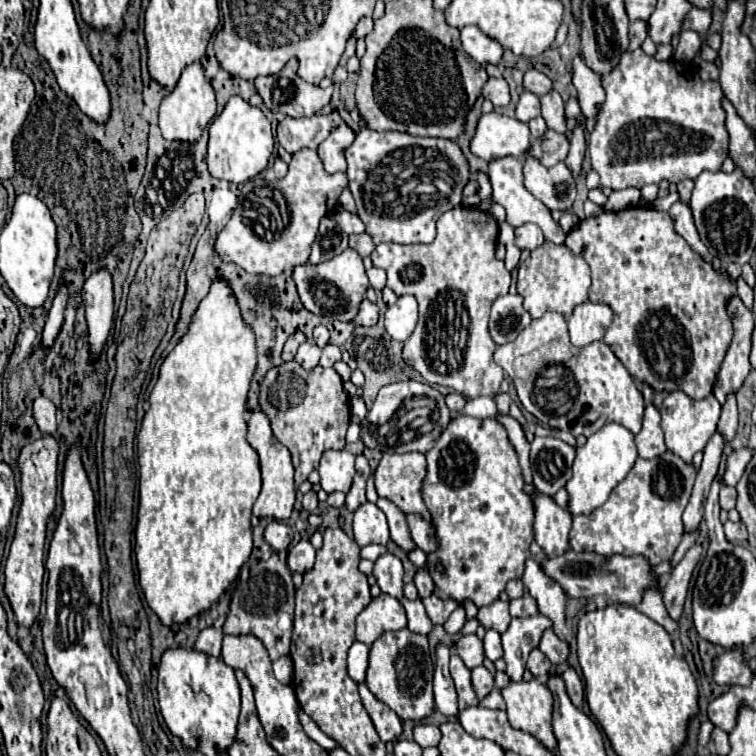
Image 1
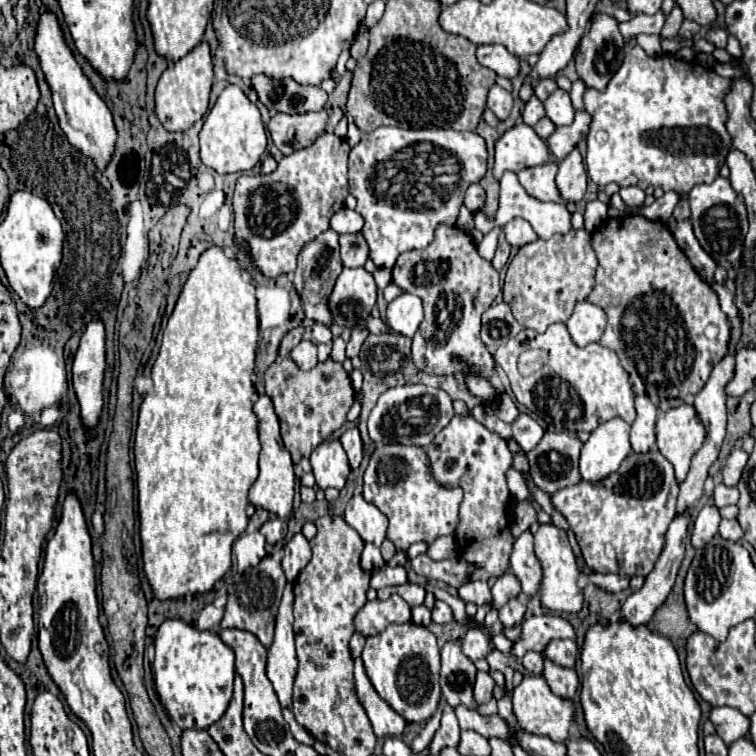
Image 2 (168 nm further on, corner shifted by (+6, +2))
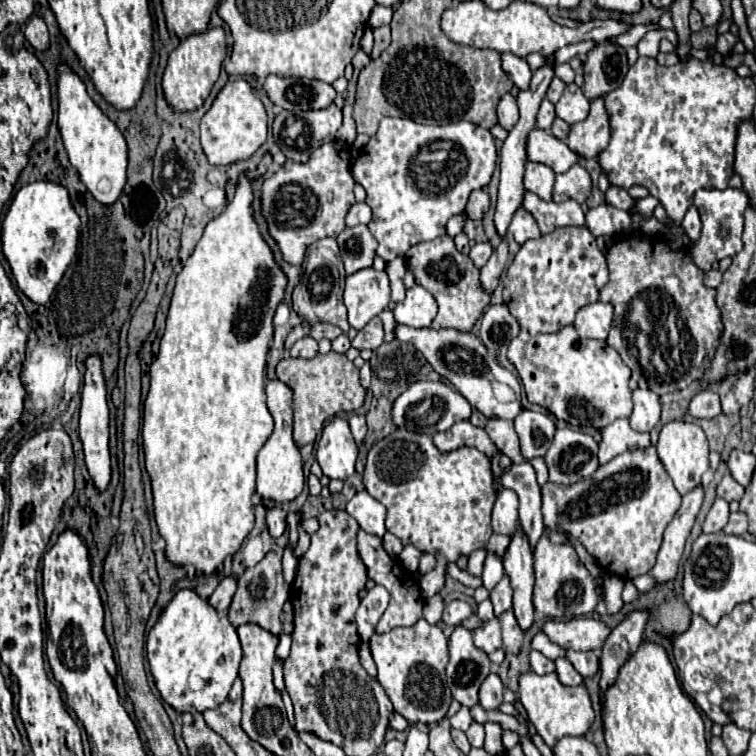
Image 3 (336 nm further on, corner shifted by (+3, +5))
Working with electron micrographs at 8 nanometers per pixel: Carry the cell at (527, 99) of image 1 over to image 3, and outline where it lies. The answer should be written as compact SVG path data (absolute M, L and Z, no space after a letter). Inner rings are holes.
M545 98L541 102L541 108L539 108L539 114L537 114L537 128L543 128L543 130L549 130L551 124L555 120L555 106Z

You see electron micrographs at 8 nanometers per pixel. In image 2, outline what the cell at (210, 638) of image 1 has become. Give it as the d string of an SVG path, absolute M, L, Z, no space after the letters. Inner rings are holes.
M206 605L198 619L196 619L196 627L200 627L200 631L220 631L220 619L224 615L224 609L216 609L214 605Z

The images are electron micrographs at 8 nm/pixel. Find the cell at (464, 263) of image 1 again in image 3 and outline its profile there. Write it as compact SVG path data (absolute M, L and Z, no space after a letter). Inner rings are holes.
M439 236L431 242L415 244L407 252L407 268L415 274L415 282L429 290L439 304L439 312L433 320L433 328L457 328L457 330L471 330L483 310L489 306L491 296L479 288L479 270L469 260L469 256L461 254L453 238Z

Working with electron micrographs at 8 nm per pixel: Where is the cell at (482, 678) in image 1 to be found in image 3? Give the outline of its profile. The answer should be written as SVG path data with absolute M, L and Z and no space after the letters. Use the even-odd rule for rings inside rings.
M489 674L485 678L485 682L481 684L481 690L479 690L479 704L483 706L483 710L499 710L501 702L503 702L503 682L499 680L497 674Z

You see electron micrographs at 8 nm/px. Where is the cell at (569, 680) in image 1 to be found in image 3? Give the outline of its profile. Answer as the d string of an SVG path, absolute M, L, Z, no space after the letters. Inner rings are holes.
M557 658L557 676L565 686L579 686L583 682L583 676L573 668L573 664L567 658Z

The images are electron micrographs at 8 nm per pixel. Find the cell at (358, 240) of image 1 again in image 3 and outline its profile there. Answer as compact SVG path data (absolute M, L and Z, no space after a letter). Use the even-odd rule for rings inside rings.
M361 224L361 226L345 228L337 236L337 244L339 244L343 264L345 264L345 274L353 274L373 264L377 240L371 236L367 226Z

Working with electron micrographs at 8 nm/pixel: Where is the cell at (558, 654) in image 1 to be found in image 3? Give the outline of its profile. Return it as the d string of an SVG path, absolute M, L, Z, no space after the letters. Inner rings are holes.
M567 650L567 660L575 666L575 670L583 676L583 678L593 678L599 670L599 658L595 652L575 652L575 650Z

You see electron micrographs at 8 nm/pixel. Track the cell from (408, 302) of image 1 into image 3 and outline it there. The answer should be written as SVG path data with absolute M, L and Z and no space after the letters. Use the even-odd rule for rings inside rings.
M413 286L407 290L407 298L399 302L393 312L399 324L411 328L425 328L433 322L437 314L437 302L423 286Z

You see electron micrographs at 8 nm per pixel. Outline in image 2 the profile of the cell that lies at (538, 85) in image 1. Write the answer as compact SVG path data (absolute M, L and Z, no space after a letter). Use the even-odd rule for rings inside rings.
M542 79L538 85L536 85L536 91L534 91L534 95L540 99L540 101L544 101L552 91L556 89L556 83L552 81L552 79Z

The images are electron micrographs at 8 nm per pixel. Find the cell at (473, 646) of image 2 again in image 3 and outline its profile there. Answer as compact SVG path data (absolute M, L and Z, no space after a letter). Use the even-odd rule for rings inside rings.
M497 618L483 622L483 626L475 630L475 646L485 650L487 654L491 654L503 646L501 644L501 628L499 628Z

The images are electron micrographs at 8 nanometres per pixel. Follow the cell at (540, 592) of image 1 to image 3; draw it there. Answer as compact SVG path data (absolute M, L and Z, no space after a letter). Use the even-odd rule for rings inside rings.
M529 462L513 464L509 474L501 476L501 486L511 488L519 496L519 522L529 538L531 548L535 548L545 526L541 516L541 486L537 484L535 468Z

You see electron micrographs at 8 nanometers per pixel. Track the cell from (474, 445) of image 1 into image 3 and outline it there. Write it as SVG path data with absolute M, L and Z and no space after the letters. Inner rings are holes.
M469 420L453 424L447 432L437 432L433 436L433 442L441 452L449 452L459 446L475 446L485 454L491 454L491 450L495 452L495 444L487 436L487 432L481 428L475 428Z

